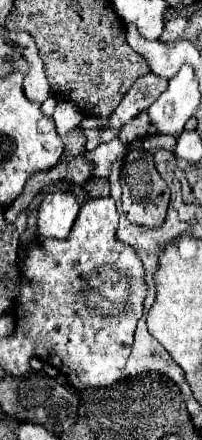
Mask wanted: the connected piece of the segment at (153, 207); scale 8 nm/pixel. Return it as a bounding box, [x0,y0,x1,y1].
[120,149,170,227]

